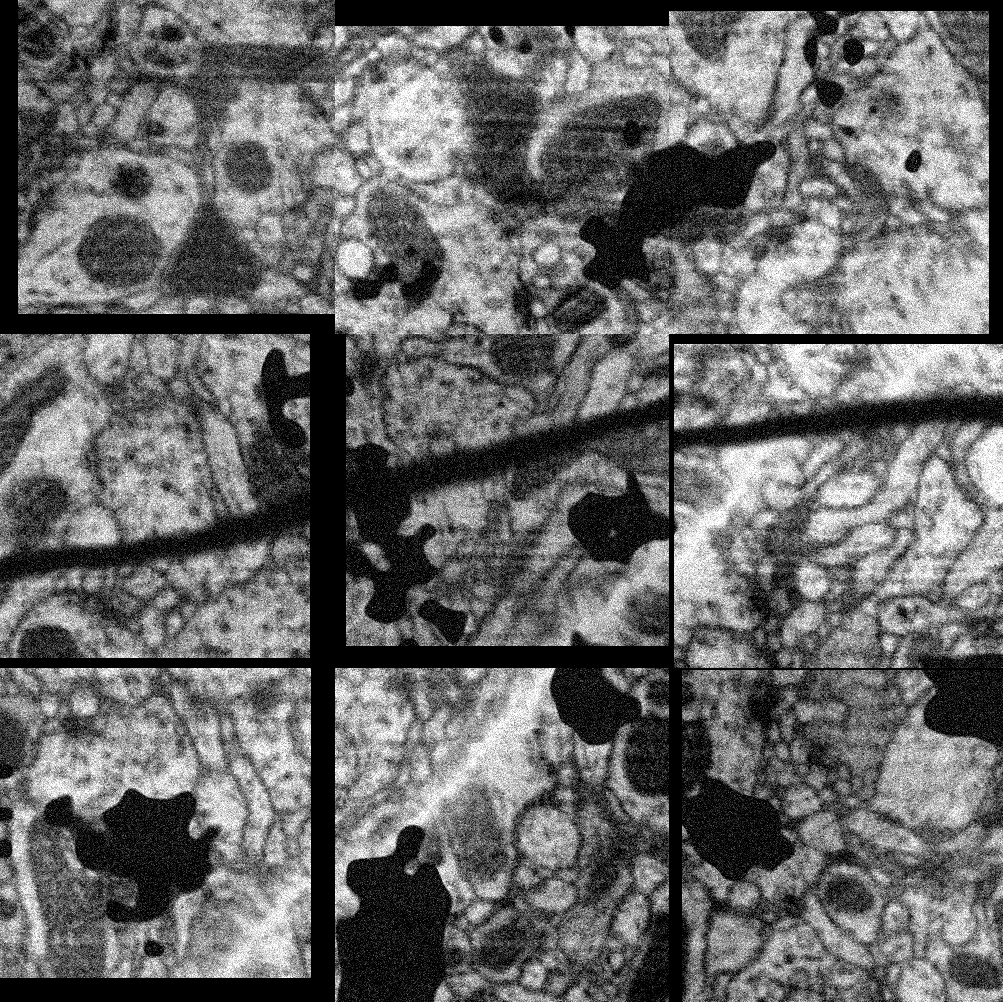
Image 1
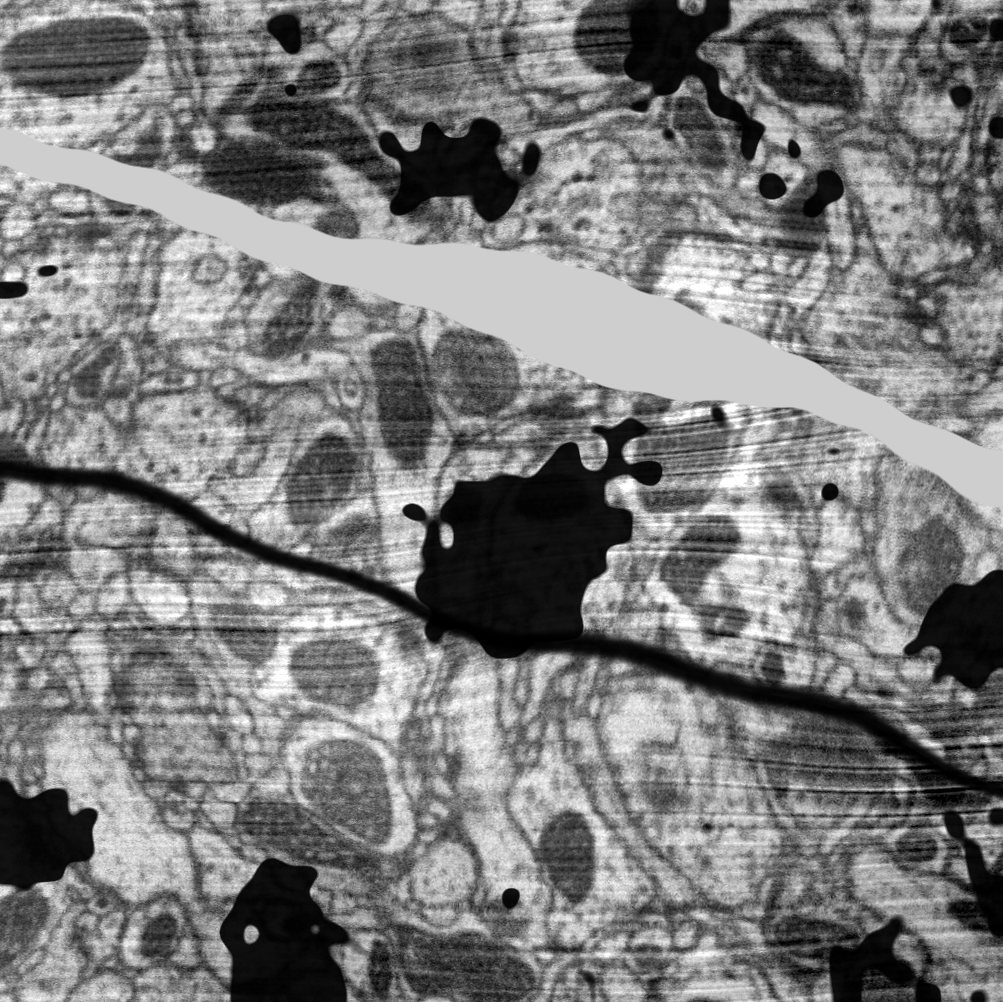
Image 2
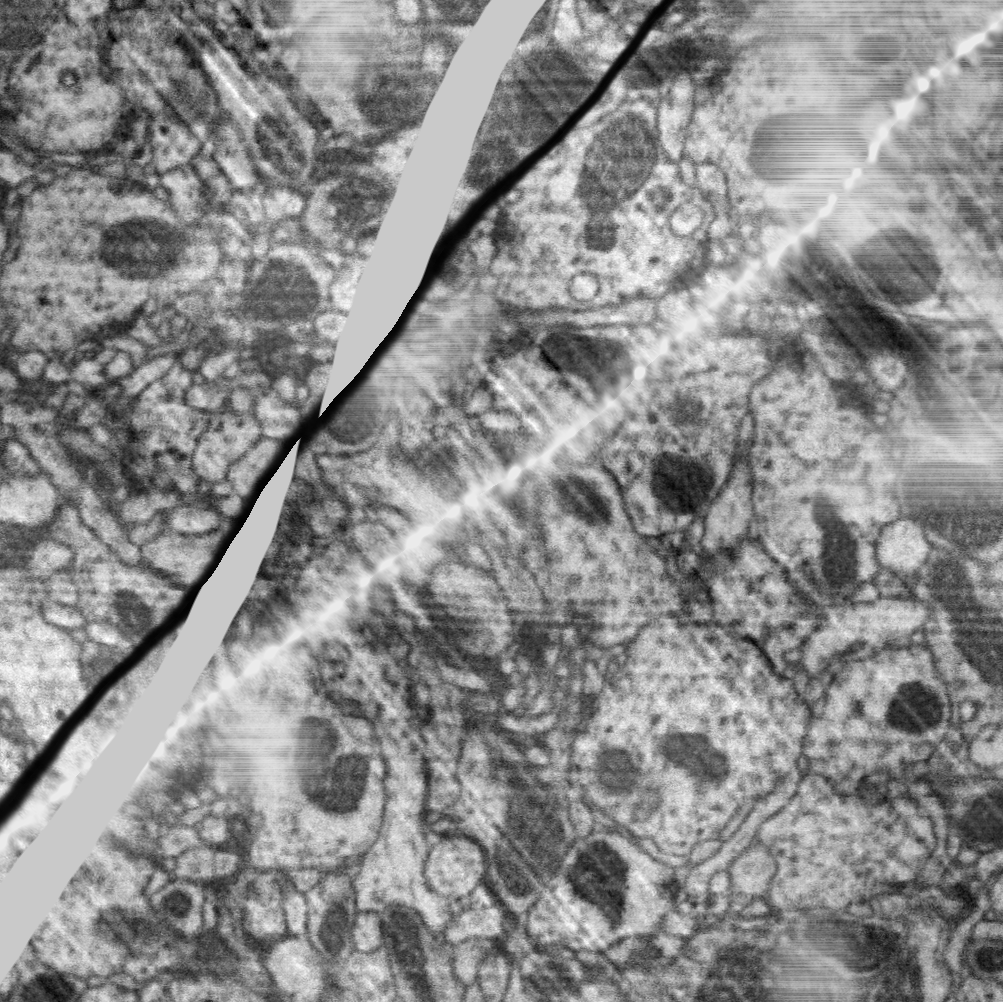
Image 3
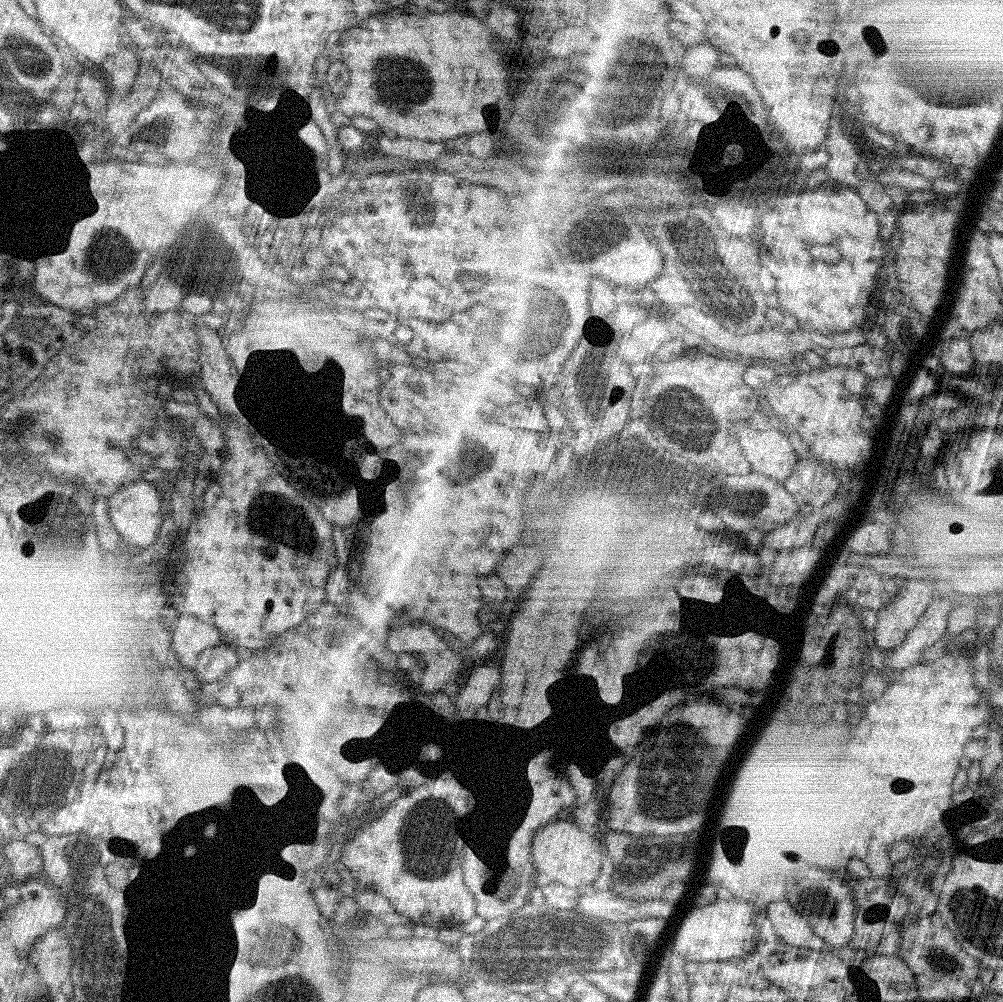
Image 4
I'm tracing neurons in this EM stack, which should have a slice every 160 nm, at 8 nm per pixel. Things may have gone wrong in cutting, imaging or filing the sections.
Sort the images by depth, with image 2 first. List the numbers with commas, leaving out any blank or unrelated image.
2, 4, 1, 3

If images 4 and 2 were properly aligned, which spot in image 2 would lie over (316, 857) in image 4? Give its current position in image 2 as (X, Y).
(684, 893)

